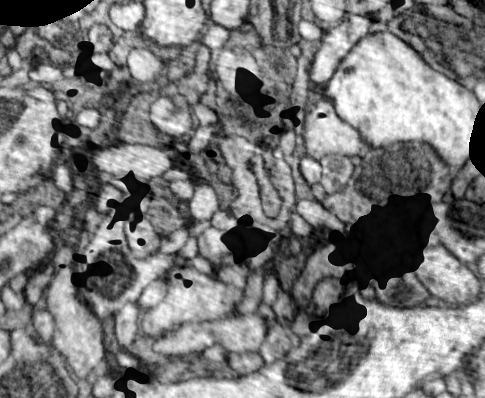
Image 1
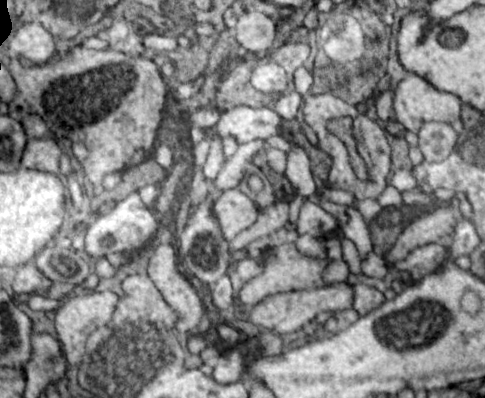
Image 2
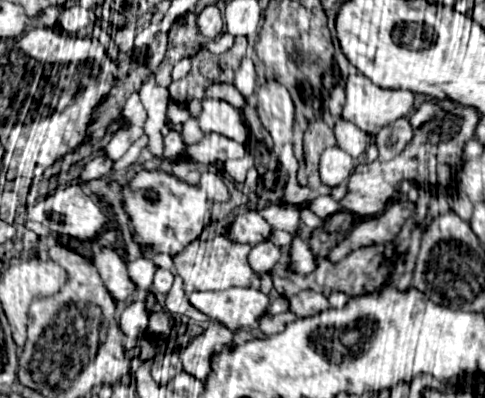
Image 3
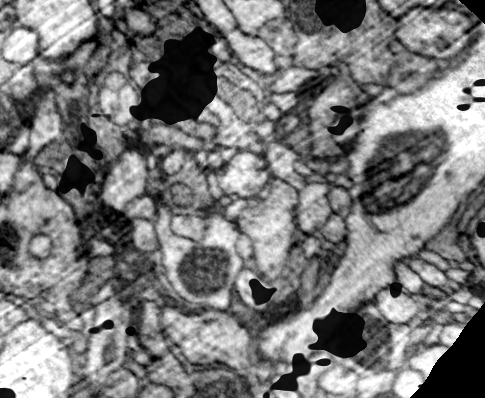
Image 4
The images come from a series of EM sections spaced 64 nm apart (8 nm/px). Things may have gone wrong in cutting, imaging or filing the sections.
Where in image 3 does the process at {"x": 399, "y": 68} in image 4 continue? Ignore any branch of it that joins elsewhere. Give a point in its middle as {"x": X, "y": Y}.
{"x": 452, "y": 265}

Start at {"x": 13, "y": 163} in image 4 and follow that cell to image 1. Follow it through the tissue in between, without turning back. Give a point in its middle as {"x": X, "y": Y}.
{"x": 46, "y": 73}

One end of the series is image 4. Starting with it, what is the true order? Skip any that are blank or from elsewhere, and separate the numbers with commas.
4, 1, 2, 3

